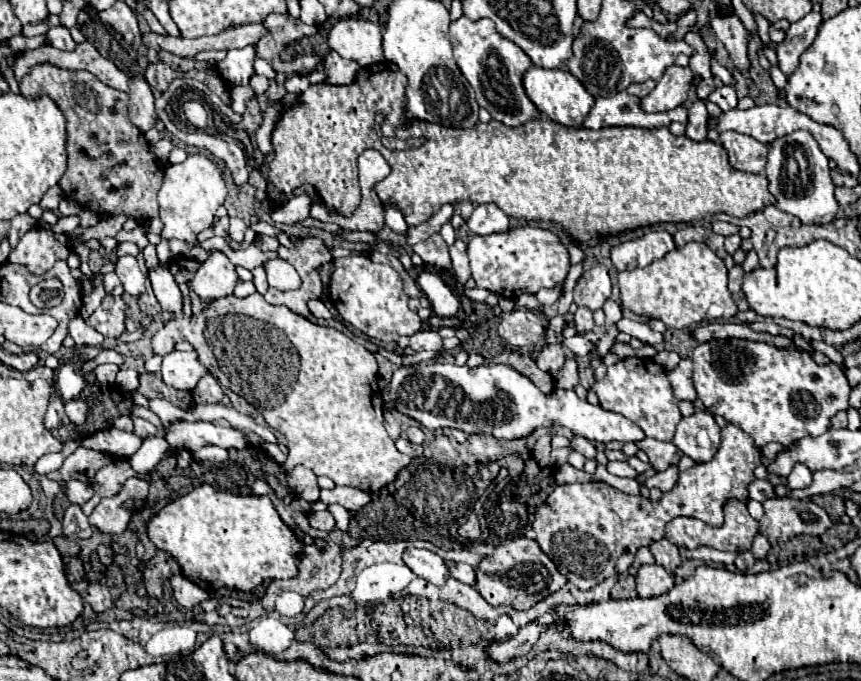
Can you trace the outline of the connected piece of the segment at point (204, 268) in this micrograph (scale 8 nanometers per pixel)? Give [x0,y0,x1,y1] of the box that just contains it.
[190,250,238,300]

